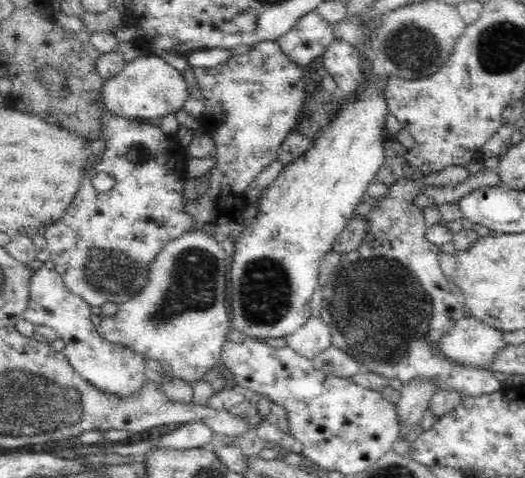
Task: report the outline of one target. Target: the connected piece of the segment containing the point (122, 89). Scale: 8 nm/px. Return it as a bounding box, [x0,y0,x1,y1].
[102,54,188,120]

